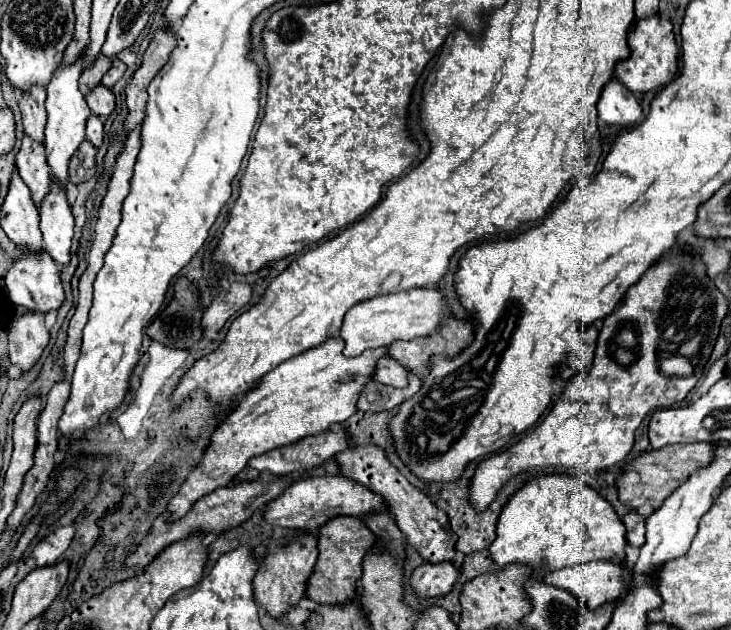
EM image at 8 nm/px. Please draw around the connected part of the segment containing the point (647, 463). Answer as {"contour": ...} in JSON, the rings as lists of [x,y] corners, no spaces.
{"contour":[[[693,442],[693,444],[669,444],[655,452],[645,452],[639,458],[625,464],[623,476],[617,480],[619,488],[619,500],[627,506],[637,510],[645,502],[649,502],[653,508],[659,508],[669,494],[673,494],[679,486],[683,486],[689,480],[689,474],[695,474],[697,470],[709,466],[713,462],[713,444],[711,442]]]}

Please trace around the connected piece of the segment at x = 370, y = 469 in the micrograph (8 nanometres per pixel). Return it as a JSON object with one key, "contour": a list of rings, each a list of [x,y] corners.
{"contour":[[[355,446],[347,448],[345,452],[337,454],[337,462],[341,466],[341,474],[367,486],[375,494],[383,496],[387,506],[393,512],[399,530],[407,536],[407,544],[419,552],[425,562],[439,564],[439,562],[455,562],[457,550],[457,536],[451,534],[449,520],[443,510],[439,510],[427,494],[423,494],[417,486],[413,486],[385,456],[385,452],[377,446]]]}

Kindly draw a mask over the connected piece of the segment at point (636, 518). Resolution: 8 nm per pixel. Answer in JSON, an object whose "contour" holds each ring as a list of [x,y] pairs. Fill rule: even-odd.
{"contour":[[[637,512],[623,516],[623,524],[627,528],[627,542],[629,546],[641,548],[645,544],[645,518]]]}

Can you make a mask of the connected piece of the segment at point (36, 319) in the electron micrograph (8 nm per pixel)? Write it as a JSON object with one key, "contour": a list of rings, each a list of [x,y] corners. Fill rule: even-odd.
{"contour":[[[29,312],[21,316],[9,332],[11,364],[23,372],[29,372],[37,364],[47,344],[49,344],[49,332],[43,326],[43,314]]]}

